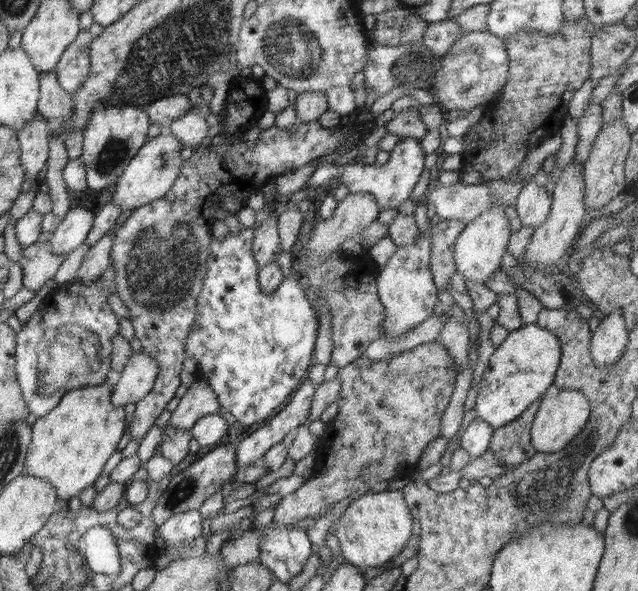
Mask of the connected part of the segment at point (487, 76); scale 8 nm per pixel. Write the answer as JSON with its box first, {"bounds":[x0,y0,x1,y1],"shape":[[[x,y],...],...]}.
{"bounds":[431,32,509,112],"shape":[[[491,32],[463,34],[442,56],[441,66],[435,73],[431,87],[435,88],[439,106],[446,112],[471,111],[477,106],[485,106],[507,82],[509,63],[506,43]]]}

